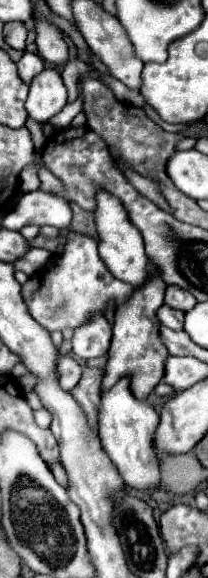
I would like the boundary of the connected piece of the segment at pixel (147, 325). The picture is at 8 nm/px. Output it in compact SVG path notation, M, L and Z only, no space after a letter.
M152 270L150 280L144 286L136 288L126 304L116 308L114 328L112 328L114 336L112 336L112 346L108 350L108 364L106 364L106 372L104 372L104 380L102 380L104 392L110 386L114 386L120 378L128 376L130 386L132 386L132 394L138 400L146 400L148 394L162 380L168 350L160 338L160 332L158 332L160 324L156 318L156 310L164 304L164 288L166 288L166 284L160 280L156 270Z

